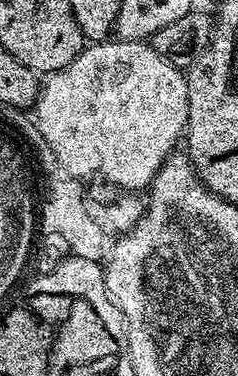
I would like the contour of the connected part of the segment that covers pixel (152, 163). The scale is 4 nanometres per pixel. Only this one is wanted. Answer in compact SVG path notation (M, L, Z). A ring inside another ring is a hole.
M116 38L93 42L82 48L75 62L44 77L41 93L37 95L35 121L51 151L81 152L77 156L83 156L83 160L73 160L73 172L79 172L81 166L81 172L89 172L93 178L102 176L107 183L123 188L121 190L145 190L152 185L162 162L174 155L177 139L186 135L189 123L187 76L156 52L152 43Z

